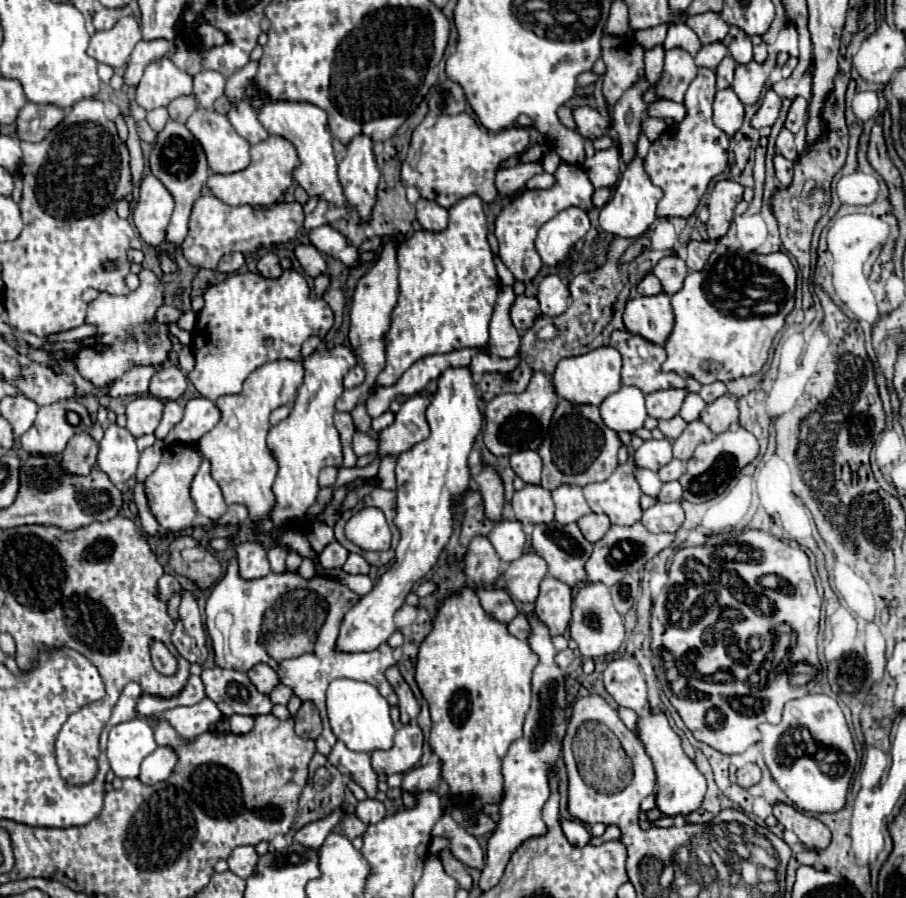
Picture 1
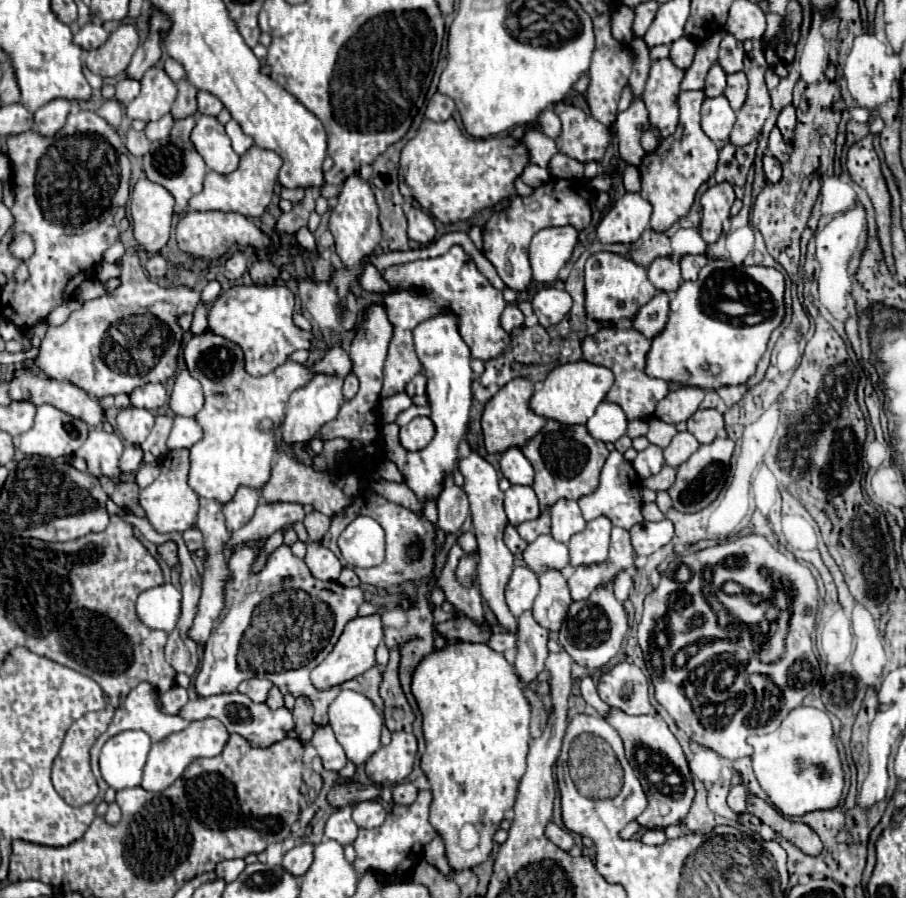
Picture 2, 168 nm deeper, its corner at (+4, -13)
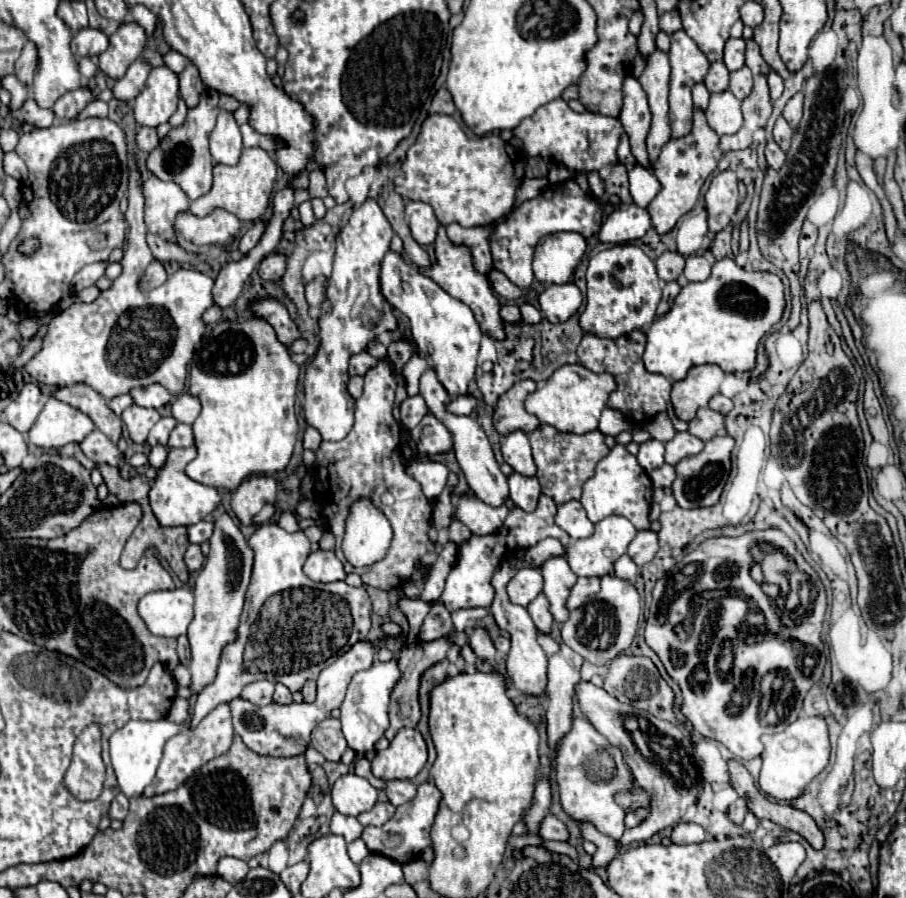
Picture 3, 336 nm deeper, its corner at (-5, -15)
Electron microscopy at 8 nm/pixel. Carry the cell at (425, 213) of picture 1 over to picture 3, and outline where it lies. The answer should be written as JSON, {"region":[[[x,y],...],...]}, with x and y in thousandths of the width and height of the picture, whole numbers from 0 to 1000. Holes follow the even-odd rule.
{"region":[[[451,223],[447,227],[447,241],[451,245],[454,263],[458,265],[460,272],[471,274],[471,272],[478,272],[480,269],[480,261],[482,261],[485,247],[480,243],[478,232],[471,225]]]}

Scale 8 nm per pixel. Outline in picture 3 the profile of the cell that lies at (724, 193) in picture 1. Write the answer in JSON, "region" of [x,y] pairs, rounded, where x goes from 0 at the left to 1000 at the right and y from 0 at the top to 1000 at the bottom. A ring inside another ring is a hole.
{"region":[[[798,189],[785,200],[783,212],[778,214],[778,229],[785,258],[794,258],[807,247],[807,241],[816,229],[813,196],[809,189]]]}

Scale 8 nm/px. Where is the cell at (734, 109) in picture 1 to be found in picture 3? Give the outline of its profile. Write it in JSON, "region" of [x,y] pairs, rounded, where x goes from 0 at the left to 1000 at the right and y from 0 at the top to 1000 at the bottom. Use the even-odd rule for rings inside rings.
{"region":[[[802,100],[802,102],[794,102],[794,105],[785,105],[783,118],[778,122],[780,136],[783,140],[794,149],[811,149],[818,138],[820,138],[820,129],[818,129],[818,114]]]}

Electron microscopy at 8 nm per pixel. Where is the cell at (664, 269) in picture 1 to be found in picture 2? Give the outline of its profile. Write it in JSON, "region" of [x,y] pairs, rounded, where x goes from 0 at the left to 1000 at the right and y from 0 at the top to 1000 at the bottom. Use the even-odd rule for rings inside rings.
{"region":[[[726,287],[717,294],[715,298],[715,312],[720,318],[728,325],[742,327],[748,323],[753,307],[751,307],[751,296],[742,287]]]}

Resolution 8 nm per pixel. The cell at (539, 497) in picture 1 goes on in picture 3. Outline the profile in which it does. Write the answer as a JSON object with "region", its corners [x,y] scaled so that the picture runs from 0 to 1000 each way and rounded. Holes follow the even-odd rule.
{"region":[[[566,526],[566,530],[560,535],[562,543],[562,555],[568,559],[568,563],[586,570],[593,563],[593,555],[597,550],[595,535],[591,530],[577,530]]]}

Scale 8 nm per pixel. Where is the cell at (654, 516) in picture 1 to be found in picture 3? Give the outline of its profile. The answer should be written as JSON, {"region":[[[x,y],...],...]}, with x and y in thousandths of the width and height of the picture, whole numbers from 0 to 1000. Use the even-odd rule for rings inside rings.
{"region":[[[708,590],[703,592],[703,597],[696,601],[694,610],[692,610],[692,617],[696,619],[696,624],[703,628],[703,630],[710,630],[714,626],[721,624],[721,619],[725,617],[727,612],[727,601],[725,601],[725,595],[719,592],[719,590]]]}

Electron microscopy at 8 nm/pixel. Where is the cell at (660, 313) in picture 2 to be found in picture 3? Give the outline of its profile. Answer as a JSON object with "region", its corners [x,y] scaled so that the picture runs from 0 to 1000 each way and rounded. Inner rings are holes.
{"region":[[[736,314],[734,318],[732,318],[732,332],[730,332],[730,336],[727,336],[727,343],[725,343],[725,352],[732,352],[738,343],[741,343],[741,339],[743,339],[743,334],[747,332],[747,327],[749,327],[749,323],[752,323],[752,318],[749,318],[749,314]]]}

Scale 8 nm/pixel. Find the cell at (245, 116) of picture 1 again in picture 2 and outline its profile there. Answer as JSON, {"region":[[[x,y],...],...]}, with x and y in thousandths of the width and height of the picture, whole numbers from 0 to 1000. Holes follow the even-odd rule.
{"region":[[[254,134],[252,138],[249,138],[249,149],[254,151],[254,156],[256,156],[256,165],[258,165],[258,169],[260,171],[272,171],[272,167],[276,167],[278,163],[280,163],[280,156],[276,154],[276,151],[272,151],[269,147],[267,147],[267,143],[263,140],[263,136],[258,136],[258,134]]]}

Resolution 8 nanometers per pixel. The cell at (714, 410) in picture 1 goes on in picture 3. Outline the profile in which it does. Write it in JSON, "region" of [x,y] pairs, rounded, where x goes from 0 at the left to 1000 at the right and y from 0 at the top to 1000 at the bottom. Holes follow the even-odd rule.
{"region":[[[772,454],[769,463],[760,470],[760,481],[765,486],[769,486],[772,490],[780,492],[785,490],[789,483],[794,483],[798,479],[798,461],[785,457],[785,454]]]}

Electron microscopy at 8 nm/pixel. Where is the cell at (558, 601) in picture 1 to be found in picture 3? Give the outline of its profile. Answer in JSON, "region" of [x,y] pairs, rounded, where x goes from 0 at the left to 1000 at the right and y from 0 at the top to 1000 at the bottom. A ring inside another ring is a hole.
{"region":[[[610,619],[597,630],[597,639],[602,646],[599,659],[606,666],[608,684],[615,693],[624,693],[628,686],[628,679],[624,677],[624,668],[628,664],[628,657],[637,648],[637,641],[630,637],[624,619]]]}

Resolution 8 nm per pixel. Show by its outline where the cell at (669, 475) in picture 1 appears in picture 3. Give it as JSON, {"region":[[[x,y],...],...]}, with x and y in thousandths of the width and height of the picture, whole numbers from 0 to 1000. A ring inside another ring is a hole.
{"region":[[[732,517],[732,519],[723,521],[723,523],[716,528],[721,541],[727,541],[727,543],[738,543],[738,541],[743,539],[745,530],[747,530],[747,528],[745,528],[745,521],[743,521],[741,517]]]}

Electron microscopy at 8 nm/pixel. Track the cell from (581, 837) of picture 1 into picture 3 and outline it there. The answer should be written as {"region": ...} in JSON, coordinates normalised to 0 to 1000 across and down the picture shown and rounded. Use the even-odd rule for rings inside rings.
{"region":[[[604,906],[597,913],[595,931],[602,933],[602,935],[626,935],[628,927],[626,927],[626,922],[624,922],[624,918],[619,913],[615,913],[610,906]]]}

